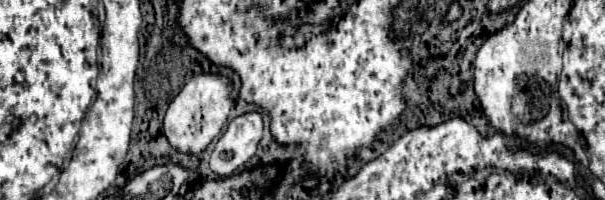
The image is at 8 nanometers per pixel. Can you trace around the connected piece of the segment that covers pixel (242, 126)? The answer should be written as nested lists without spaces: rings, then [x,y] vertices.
[[[252,110],[228,124],[228,130],[216,142],[212,152],[212,170],[218,176],[230,176],[244,166],[258,150],[264,132],[264,118]]]

